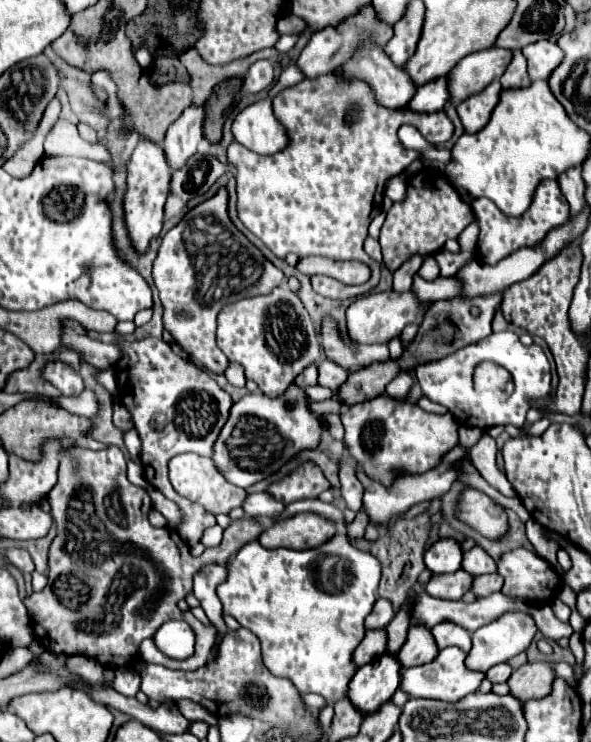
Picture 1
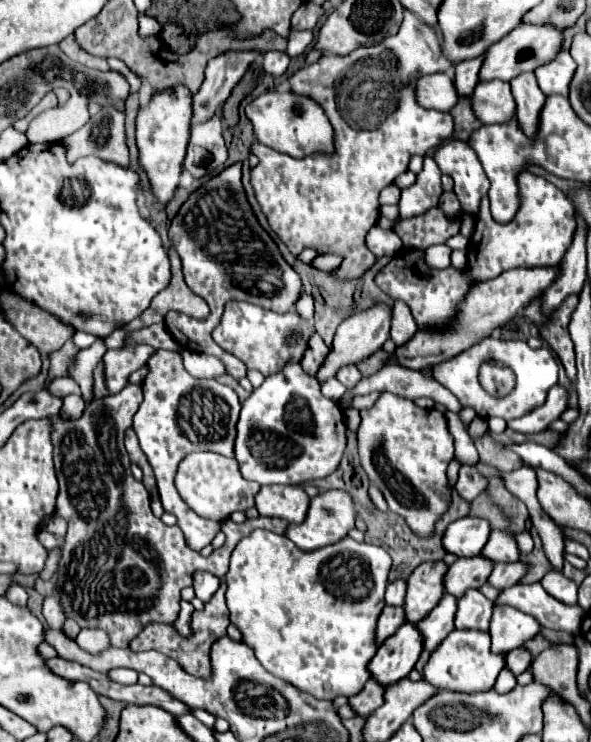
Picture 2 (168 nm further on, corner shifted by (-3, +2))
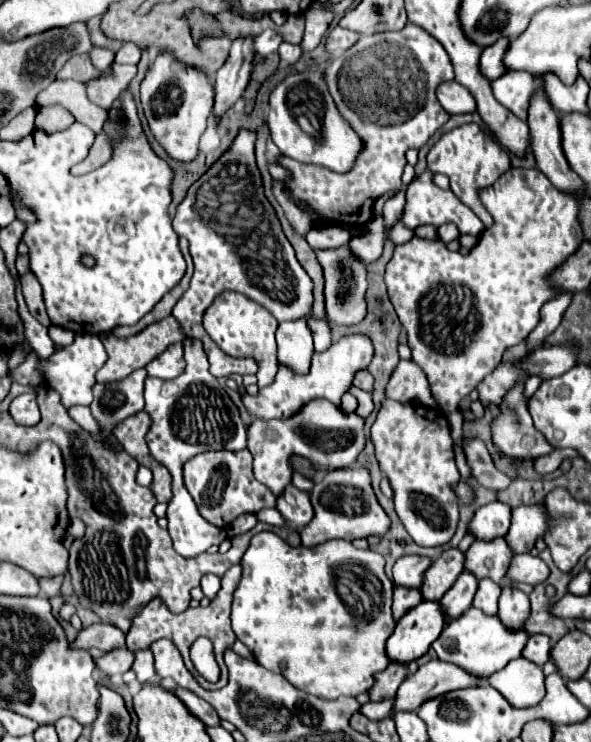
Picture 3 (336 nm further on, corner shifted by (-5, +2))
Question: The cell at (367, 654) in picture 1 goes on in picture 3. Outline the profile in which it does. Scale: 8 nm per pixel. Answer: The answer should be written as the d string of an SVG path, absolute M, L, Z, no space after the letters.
M396 588L394 590L394 602L392 602L392 616L396 616L396 620L400 620L410 608L414 608L416 604L422 602L420 590L408 590L408 588Z

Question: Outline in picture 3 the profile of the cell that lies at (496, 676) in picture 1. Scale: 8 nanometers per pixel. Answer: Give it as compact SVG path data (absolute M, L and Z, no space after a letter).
M536 634L536 636L530 636L528 638L528 644L524 646L524 652L522 652L522 658L542 666L548 658L550 658L550 638L548 636L542 636L542 634Z

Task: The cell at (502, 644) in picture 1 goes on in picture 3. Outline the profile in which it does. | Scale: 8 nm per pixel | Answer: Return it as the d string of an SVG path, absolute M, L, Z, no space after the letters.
M508 582L502 588L500 602L498 602L498 616L506 628L512 628L512 632L516 632L516 628L524 628L524 624L530 618L528 596L516 590L512 582Z

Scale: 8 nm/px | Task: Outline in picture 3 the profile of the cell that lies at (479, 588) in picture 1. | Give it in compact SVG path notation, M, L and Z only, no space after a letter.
M516 554L508 566L506 578L512 582L526 582L526 584L542 584L548 578L550 570L538 556L532 554Z

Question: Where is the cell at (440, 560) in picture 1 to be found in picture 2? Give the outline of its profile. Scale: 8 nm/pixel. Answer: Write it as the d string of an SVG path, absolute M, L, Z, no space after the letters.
M466 516L452 522L444 536L444 548L456 556L478 556L488 542L490 522L486 518Z

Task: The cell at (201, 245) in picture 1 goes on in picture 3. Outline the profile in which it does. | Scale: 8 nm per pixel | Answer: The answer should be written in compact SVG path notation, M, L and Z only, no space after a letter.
M240 130L232 148L190 186L172 220L174 232L190 242L190 254L194 260L190 288L176 302L172 316L184 328L186 336L202 340L210 372L216 378L256 372L256 362L252 358L232 358L224 354L202 326L202 316L218 292L242 292L264 306L280 322L298 320L312 312L312 280L298 264L294 248L286 240L274 208L262 192L260 172L254 160L254 140L256 134Z

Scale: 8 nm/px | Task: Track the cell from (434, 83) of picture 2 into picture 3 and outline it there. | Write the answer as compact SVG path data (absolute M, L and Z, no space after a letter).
M458 82L440 84L440 88L436 90L436 98L440 100L440 106L450 114L466 114L476 110L472 94Z

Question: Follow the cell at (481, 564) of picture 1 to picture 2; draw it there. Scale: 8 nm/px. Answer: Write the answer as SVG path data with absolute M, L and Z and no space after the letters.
M492 530L482 554L494 562L514 562L520 558L516 534L512 530Z

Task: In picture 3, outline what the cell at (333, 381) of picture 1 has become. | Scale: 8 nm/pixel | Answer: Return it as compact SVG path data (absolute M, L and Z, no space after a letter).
M360 370L360 372L356 372L352 384L354 384L356 388L360 388L360 390L370 392L370 390L372 390L372 384L374 384L374 378L372 378L372 374L370 374L368 370Z

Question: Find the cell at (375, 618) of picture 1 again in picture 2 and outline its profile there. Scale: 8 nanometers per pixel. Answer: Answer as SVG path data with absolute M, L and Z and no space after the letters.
M394 580L386 586L386 604L394 606L404 606L404 596L406 596L406 580Z

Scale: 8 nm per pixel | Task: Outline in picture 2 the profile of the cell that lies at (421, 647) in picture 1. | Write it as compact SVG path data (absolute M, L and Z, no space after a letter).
M444 594L434 610L430 610L420 622L424 636L424 650L432 652L442 638L446 638L454 630L454 614L456 614L456 598L452 594Z

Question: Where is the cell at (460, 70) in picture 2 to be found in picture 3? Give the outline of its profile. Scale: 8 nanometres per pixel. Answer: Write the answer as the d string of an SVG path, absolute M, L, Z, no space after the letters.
M500 38L492 46L482 50L482 56L480 56L480 72L482 72L482 76L486 76L488 80L496 80L498 76L504 74L502 56L504 56L508 44L510 44L508 38Z

